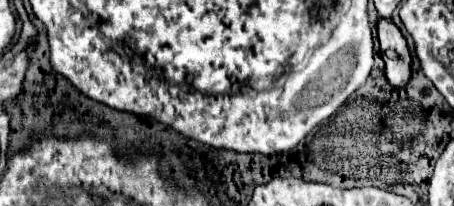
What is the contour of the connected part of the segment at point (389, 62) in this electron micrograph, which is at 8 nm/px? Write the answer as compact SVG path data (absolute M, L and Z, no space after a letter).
M378 20L378 40L382 60L386 64L384 76L392 88L406 88L412 78L412 58L408 44L392 20Z

